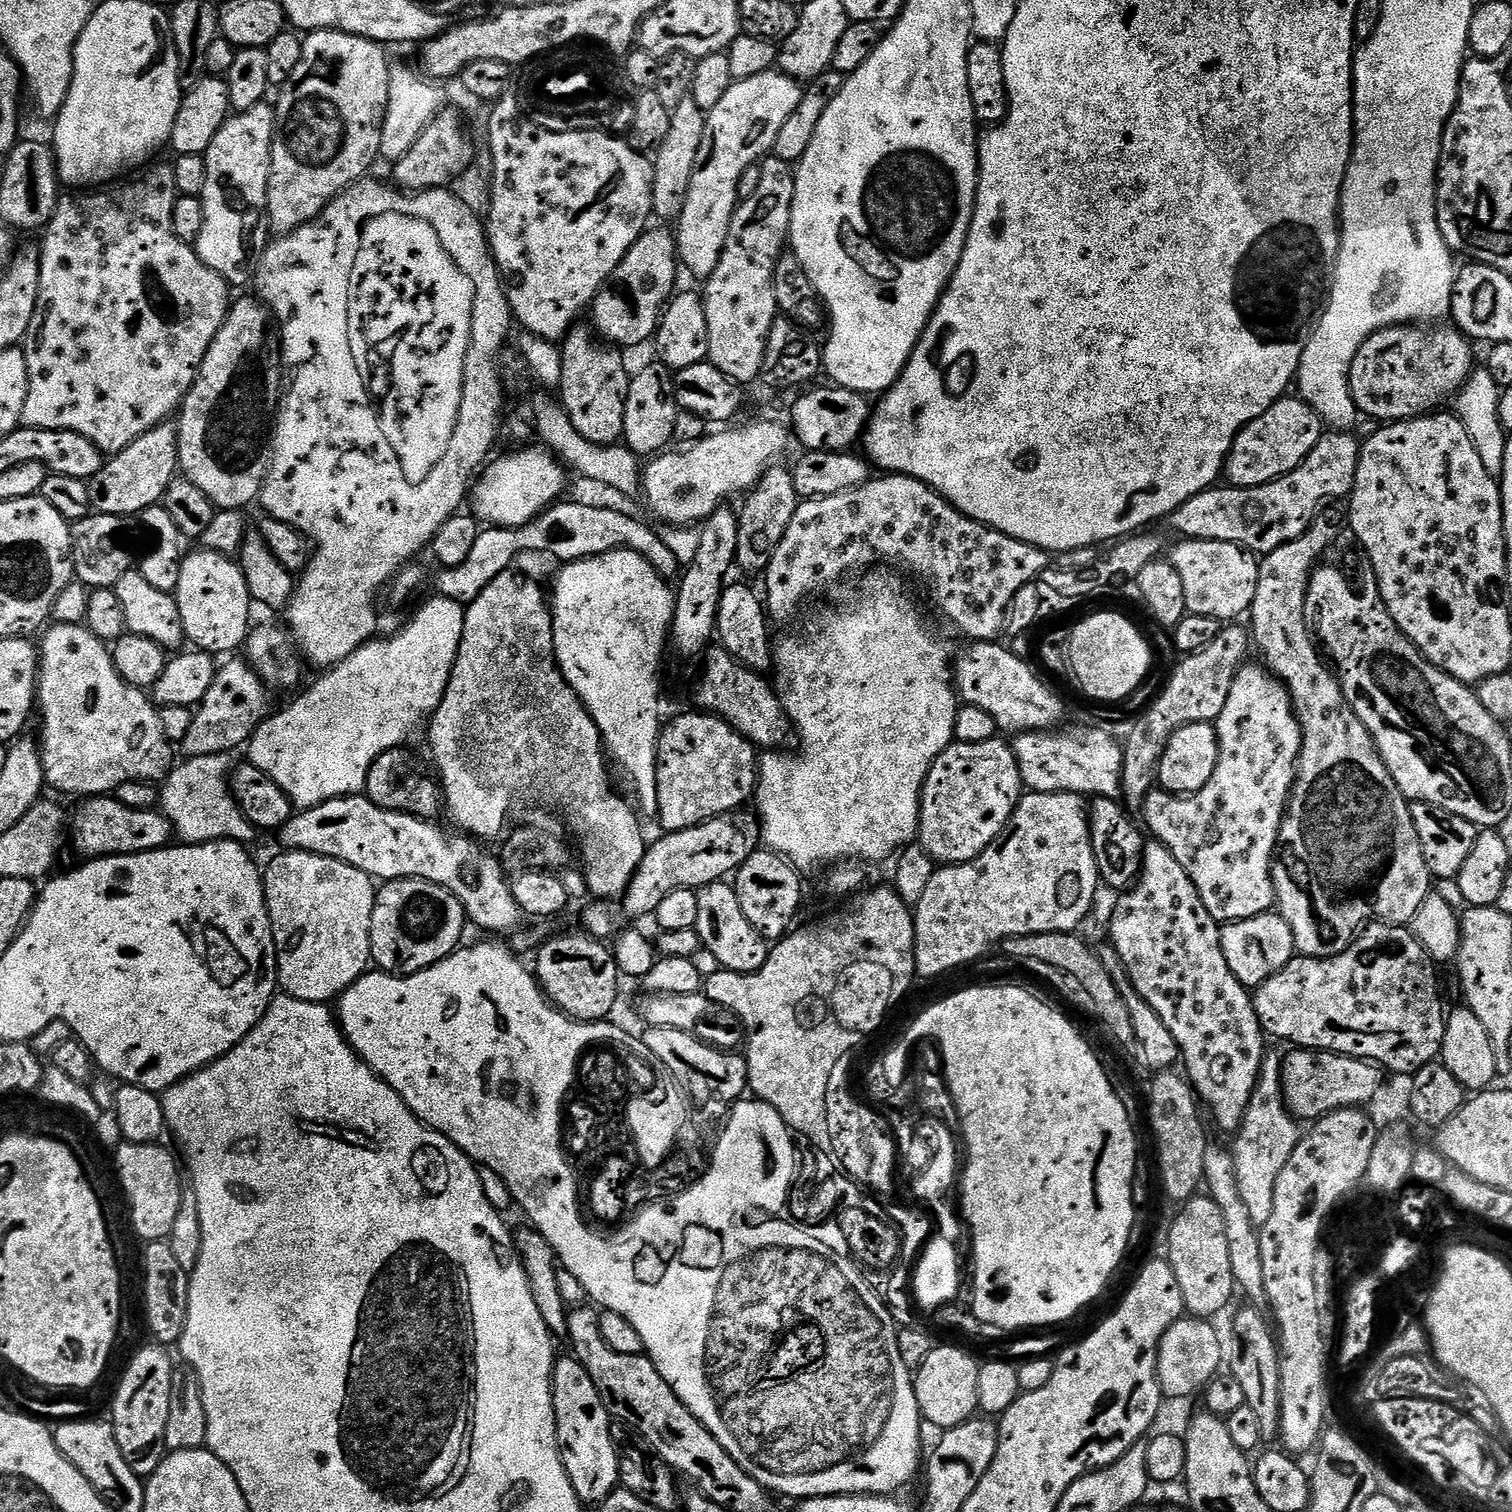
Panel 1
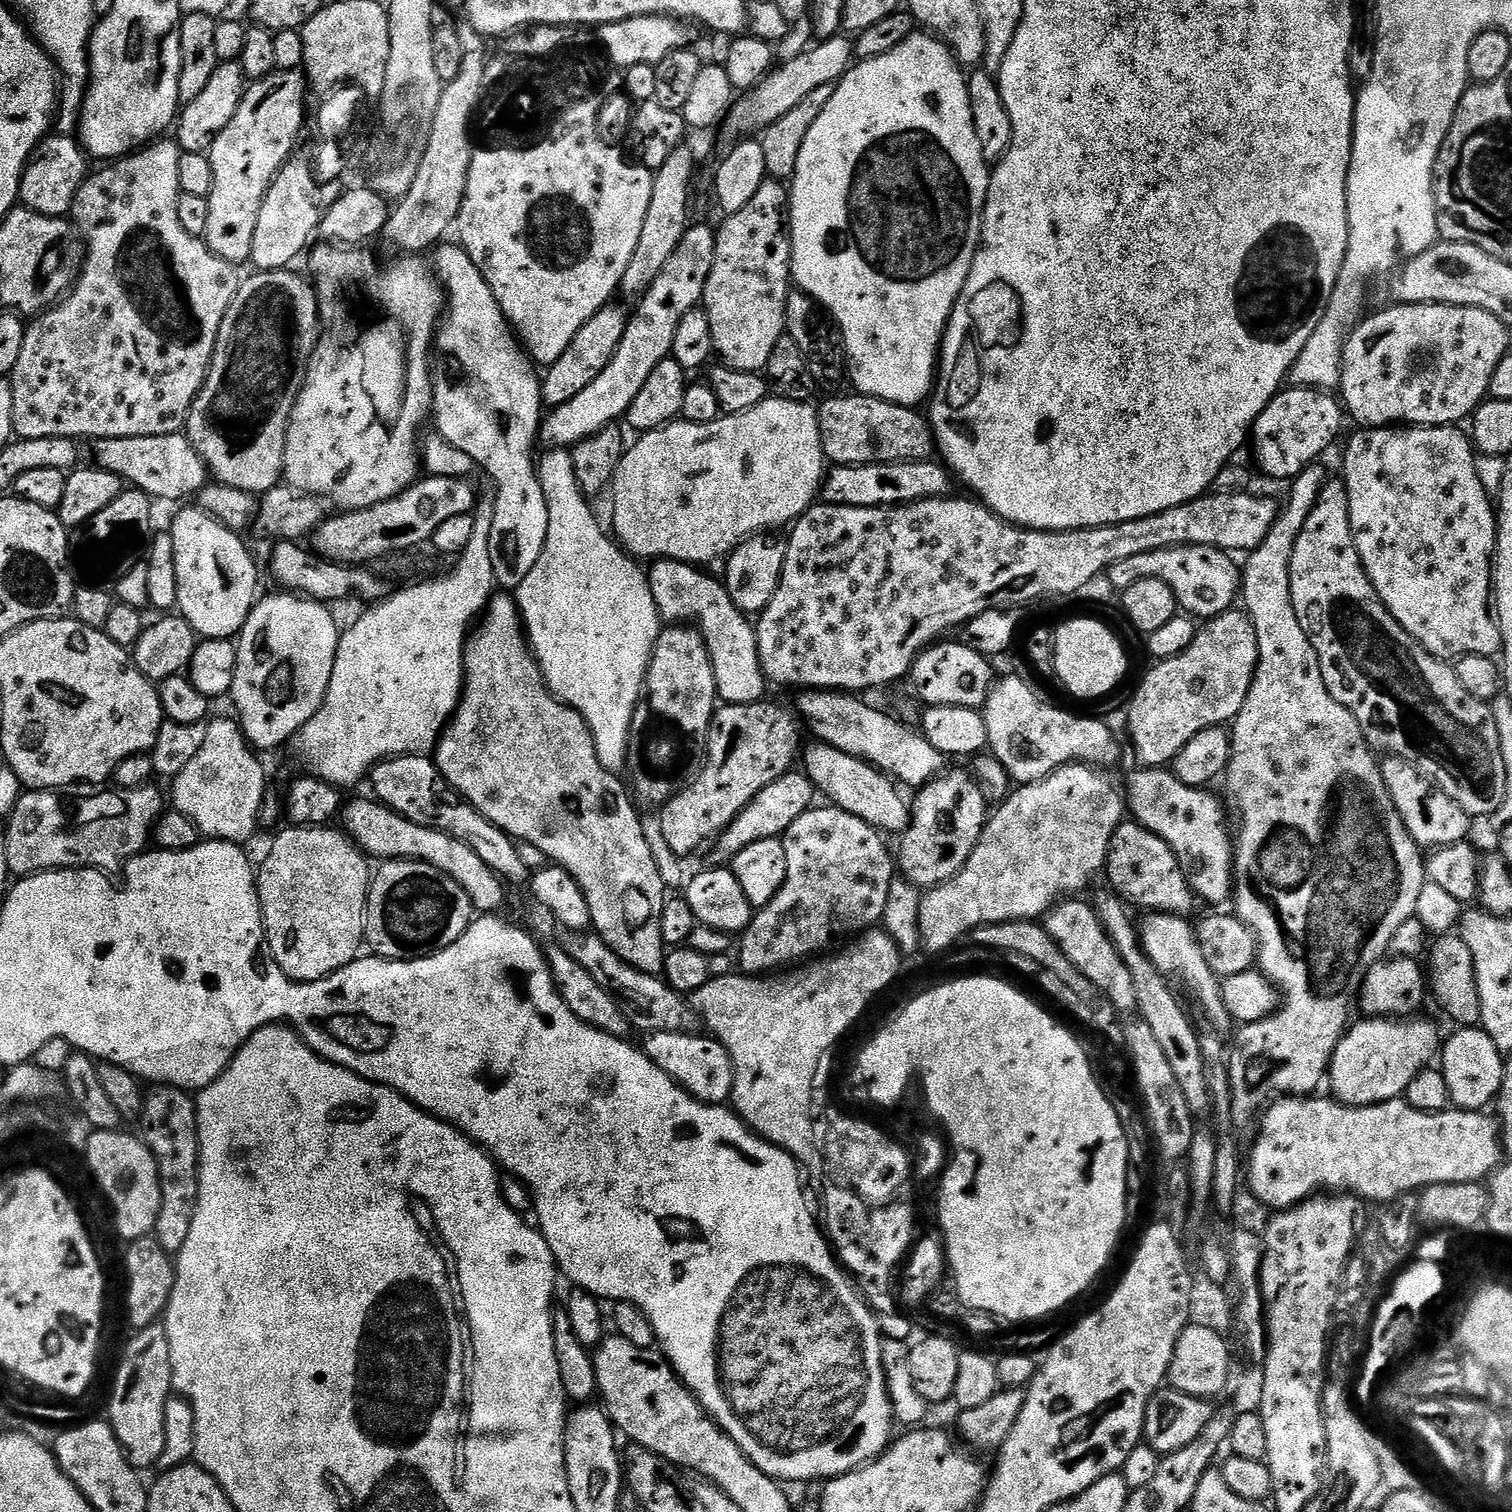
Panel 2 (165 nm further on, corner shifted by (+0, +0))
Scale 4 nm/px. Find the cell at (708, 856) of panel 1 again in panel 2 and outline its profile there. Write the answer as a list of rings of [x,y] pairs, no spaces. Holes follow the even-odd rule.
[[[803,770],[787,772],[782,778],[770,782],[766,790],[754,794],[754,798],[739,812],[729,828],[716,837],[710,848],[711,863],[716,866],[727,865],[742,850],[746,850],[746,846],[754,842],[762,842],[762,838],[783,837],[784,832],[790,830],[790,826],[794,826],[794,822],[798,822],[798,818],[802,818],[802,814],[806,814],[813,807],[815,800],[812,799],[817,799],[817,796],[815,786]]]

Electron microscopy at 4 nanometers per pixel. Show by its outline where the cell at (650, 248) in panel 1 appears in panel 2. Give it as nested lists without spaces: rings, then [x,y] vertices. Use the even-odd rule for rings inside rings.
[[[609,302],[601,312],[594,314],[594,318],[590,318],[590,322],[586,322],[586,326],[582,326],[582,330],[578,330],[578,334],[574,334],[574,342],[566,346],[562,358],[547,365],[545,372],[548,373],[543,373],[540,394],[543,403],[549,409],[570,402],[574,394],[586,390],[586,386],[590,386],[590,382],[594,382],[594,378],[598,378],[598,374],[602,374],[602,370],[610,366],[610,358],[614,358],[618,350],[618,342],[622,342],[622,334],[629,319],[629,309],[619,308],[616,302]]]

